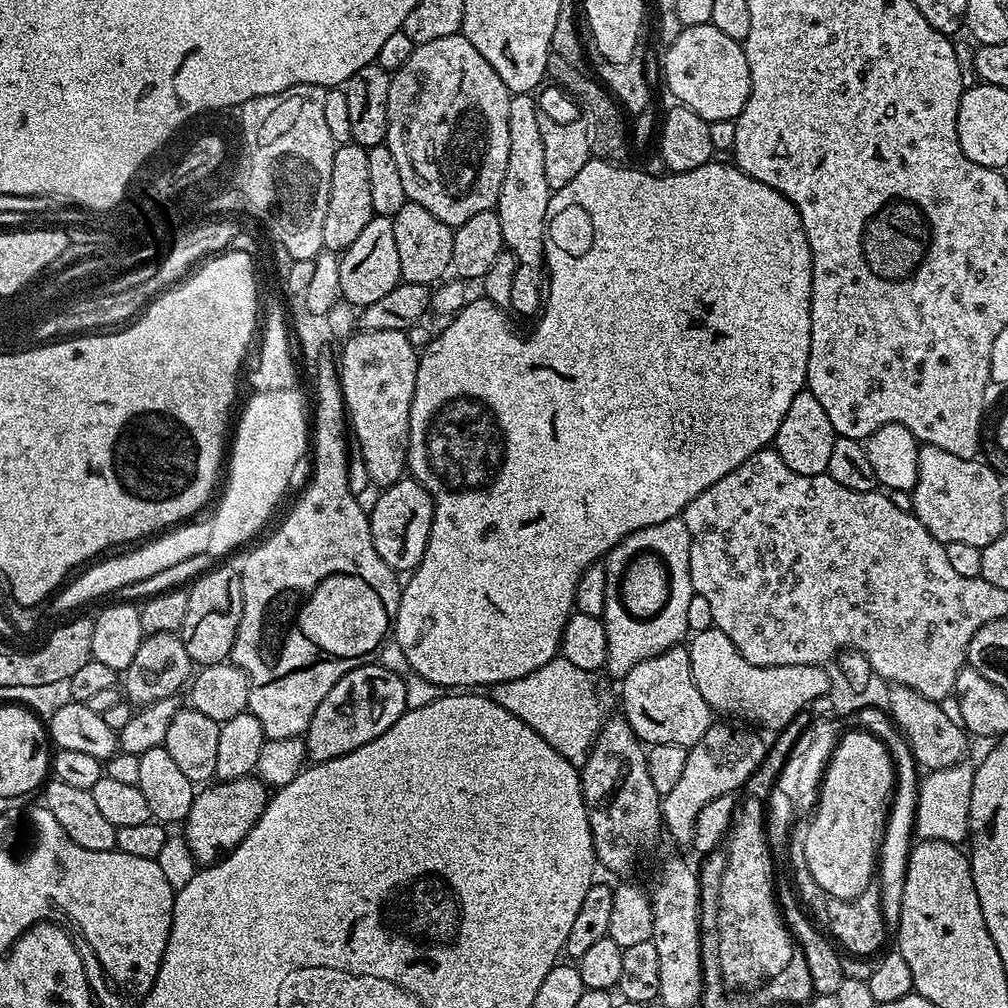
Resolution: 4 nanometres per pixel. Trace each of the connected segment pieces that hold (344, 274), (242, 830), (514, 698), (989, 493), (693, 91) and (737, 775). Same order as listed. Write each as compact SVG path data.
M373 215L358 239L340 256L340 295L361 309L370 306L370 302L378 302L378 298L386 298L399 283L398 245L394 243L392 217Z
M244 776L241 780L216 782L197 791L193 795L188 817L182 821L182 835L197 865L215 864L222 854L236 848L238 842L242 842L246 834L250 834L254 822L262 814L269 799L270 792L264 781L252 776Z
M558 654L546 666L538 666L534 674L526 674L526 678L514 678L505 684L497 684L491 689L490 695L514 718L522 718L526 726L530 726L566 762L570 762L575 768L584 767L586 758L598 738L598 734L604 729L606 713L604 713L604 700L596 689L596 676Z
M920 445L918 478L910 493L910 508L929 534L943 545L966 542L981 549L990 546L994 538L1006 531L1006 522L1002 518L1002 498L1006 488L999 474L982 460L958 458L958 454L938 450L938 446Z
M713 24L681 27L678 38L663 49L664 52L664 84L672 91L673 101L683 107L694 110L706 121L735 120L742 114L746 106L746 98L750 98L750 66L746 62L743 43L722 34Z
M716 722L698 738L698 742L688 749L688 761L682 770L682 779L662 797L662 824L678 843L687 845L692 839L696 819L702 814L702 806L710 798L722 798L722 794L736 794L754 774L762 762L766 751L765 741L760 741L752 731L744 726L731 728L731 723Z

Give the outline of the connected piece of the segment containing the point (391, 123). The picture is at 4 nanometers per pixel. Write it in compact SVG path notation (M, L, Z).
M462 34L447 36L446 38L434 38L434 42L417 44L412 49L410 58L397 72L391 73L390 98L388 99L388 138L387 145L390 154L394 154L394 163L398 166L398 175L402 177L402 186L406 189L408 200L418 206L426 206L434 218L449 224L452 229L458 227L462 222L474 218L474 214L491 212L496 207L498 190L502 190L502 178L506 178L506 158L510 158L510 122L506 122L510 102L513 93L509 92L506 82L498 78L498 70L474 50L474 46Z

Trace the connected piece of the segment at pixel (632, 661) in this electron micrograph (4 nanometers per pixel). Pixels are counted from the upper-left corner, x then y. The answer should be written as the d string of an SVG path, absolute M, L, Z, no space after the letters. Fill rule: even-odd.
M683 518L658 522L658 526L646 526L615 544L608 551L603 565L608 587L602 617L608 643L608 653L603 667L610 675L623 678L627 672L634 670L638 662L661 656L663 652L669 652L671 648L683 645L689 635L688 615L692 612L692 600L694 601L690 582L690 530L686 530L686 522ZM644 553L659 556L665 564L671 567L672 575L675 577L674 586L669 587L667 609L662 610L662 614L654 614L654 618L649 620L639 620L638 617L630 615L625 610L620 597L620 580L624 577L628 564L633 558Z

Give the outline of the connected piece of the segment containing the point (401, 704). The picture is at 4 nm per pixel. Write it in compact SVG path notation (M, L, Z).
M376 662L363 664L361 668L346 673L334 690L318 702L318 710L314 710L314 718L310 718L306 733L308 760L323 762L345 756L358 750L358 746L366 746L366 742L374 742L378 734L386 734L386 730L390 730L408 708L404 682L401 673L386 670Z

